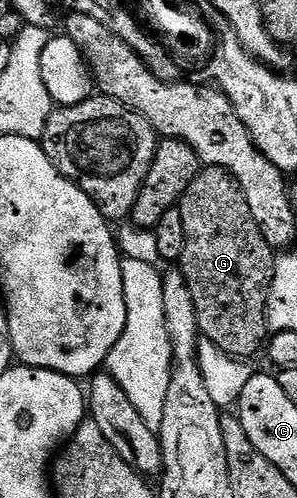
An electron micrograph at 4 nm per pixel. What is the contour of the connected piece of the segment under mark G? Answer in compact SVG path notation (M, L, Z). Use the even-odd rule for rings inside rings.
M208 166L201 170L194 178L194 182L190 182L190 186L186 186L186 194L182 194L182 198L178 201L178 206L182 210L182 223L184 229L186 229L186 250L182 250L182 258L178 262L178 270L186 278L186 286L190 286L190 294L194 298L194 310L198 318L201 337L214 342L214 346L218 346L220 351L225 352L228 356L233 358L252 358L248 356L254 355L259 348L261 351L270 336L268 295L272 289L272 279L276 273L277 253L270 246L270 242L266 242L266 238L262 238L262 230L258 230L258 222L254 222L254 214L250 214L250 206L246 203L246 194L242 194L238 182L225 168Z

